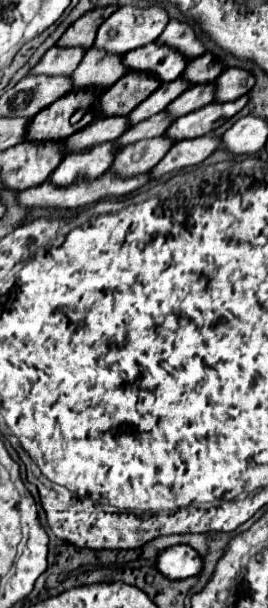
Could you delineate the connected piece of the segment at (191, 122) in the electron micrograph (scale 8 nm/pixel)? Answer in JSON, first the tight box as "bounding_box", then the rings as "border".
{"bounding_box":[163,96,247,140],"border":[[[241,96],[233,102],[225,102],[225,104],[207,104],[205,108],[199,108],[195,112],[191,112],[189,116],[181,116],[177,118],[167,132],[163,134],[169,140],[187,140],[187,138],[199,138],[205,136],[209,132],[213,132],[215,128],[219,128],[221,124],[225,124],[231,116],[235,116],[245,104],[247,104],[247,96]]]}

